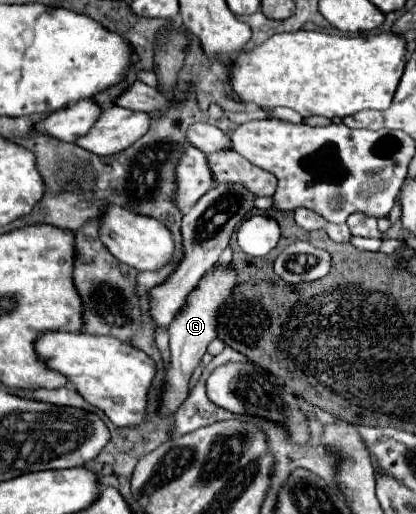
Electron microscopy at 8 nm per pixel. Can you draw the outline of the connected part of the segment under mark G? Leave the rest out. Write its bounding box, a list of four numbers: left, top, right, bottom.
[163,263,239,415]

